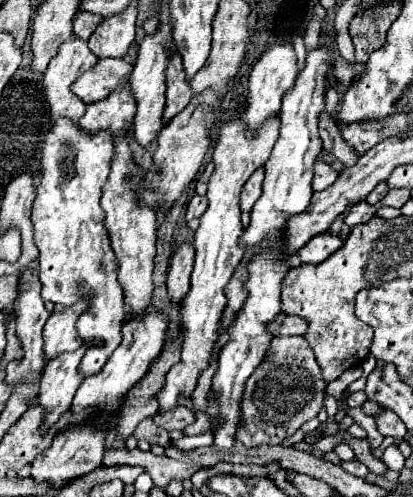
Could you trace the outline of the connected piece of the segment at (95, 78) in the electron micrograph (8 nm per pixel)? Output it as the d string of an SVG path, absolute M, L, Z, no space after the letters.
M105 58L105 60L99 60L83 76L79 76L77 82L73 82L71 90L79 94L79 98L85 104L93 104L107 98L115 88L129 84L131 70L133 70L133 64L125 60Z

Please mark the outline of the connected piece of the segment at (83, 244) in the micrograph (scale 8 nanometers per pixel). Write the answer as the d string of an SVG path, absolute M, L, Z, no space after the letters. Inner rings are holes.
M59 118L55 126L47 132L43 144L43 158L41 158L41 184L37 186L37 198L33 202L33 226L35 226L35 242L39 248L39 264L41 264L41 284L43 284L43 300L51 300L55 304L73 306L75 302L87 302L87 310L77 318L77 332L87 348L81 364L79 374L87 378L97 374L113 350L121 342L121 326L127 320L127 310L123 306L123 292L119 290L119 282L115 280L117 260L111 250L109 236L103 228L103 208L99 204L103 186L111 172L113 160L113 140L107 132L99 134L83 134L77 124L71 120Z

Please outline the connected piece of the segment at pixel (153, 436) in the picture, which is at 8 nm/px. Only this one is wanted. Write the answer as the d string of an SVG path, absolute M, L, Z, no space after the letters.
M145 418L145 420L135 428L133 436L135 436L137 440L147 440L151 445L158 444L165 446L168 442L170 443L171 440L171 438L169 438L169 432L167 432L165 428L161 428L161 426L157 426L157 424L153 422L153 418Z

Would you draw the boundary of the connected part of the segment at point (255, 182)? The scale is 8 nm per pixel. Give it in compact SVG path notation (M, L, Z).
M257 168L249 182L243 186L243 192L241 192L241 210L243 212L251 212L253 204L259 200L259 196L263 194L261 190L261 184L263 184L263 176L265 176L265 168Z

